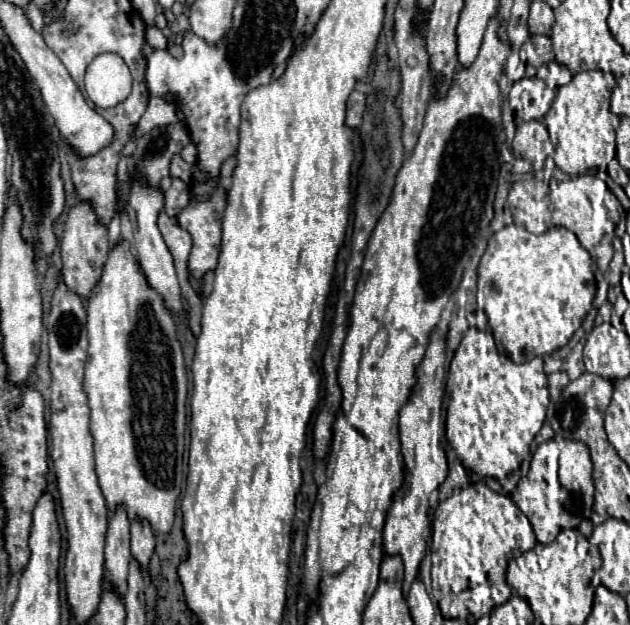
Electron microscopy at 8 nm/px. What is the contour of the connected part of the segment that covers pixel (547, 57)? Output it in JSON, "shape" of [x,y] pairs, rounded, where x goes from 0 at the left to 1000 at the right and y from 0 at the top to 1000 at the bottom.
{"shape":[[[843,58],[840,67],[833,67],[830,77],[837,83],[837,99],[843,106],[849,106],[849,109],[856,109],[859,102],[868,102],[868,99],[881,96],[871,58]]]}

